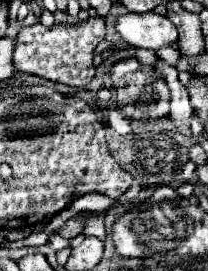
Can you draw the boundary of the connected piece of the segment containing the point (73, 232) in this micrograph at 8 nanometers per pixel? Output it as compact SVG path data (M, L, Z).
M82 211L82 213L78 213L76 217L68 219L68 221L66 221L66 225L58 229L58 233L60 233L62 237L66 237L66 239L76 237L76 235L80 235L80 233L84 231L84 225L86 225L86 219L88 219L88 217L100 217L100 215L102 215L102 217L106 217L106 211L102 211L102 213L90 213L90 211Z

